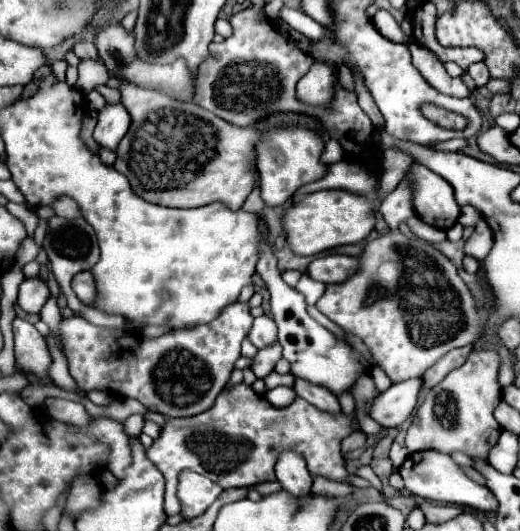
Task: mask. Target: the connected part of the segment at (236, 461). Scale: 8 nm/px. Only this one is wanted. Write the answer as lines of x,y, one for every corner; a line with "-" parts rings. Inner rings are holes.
238,383
224,389
218,401
198,417
168,419
160,437
152,443
146,457
160,469
166,479
166,513
178,515
180,505
176,499
178,473
182,469
192,469
222,489
232,487
252,487
274,479
274,463
282,449
298,449
304,453
308,469
312,475
326,475
336,481
346,481
350,475
344,467
342,475
342,451
340,443
354,431
356,411
352,417
340,413
326,413
296,397
296,401
286,409
272,407
264,395
258,395
250,385
-
186,423
186,425
176,425
-
342,431
342,433
340,433

